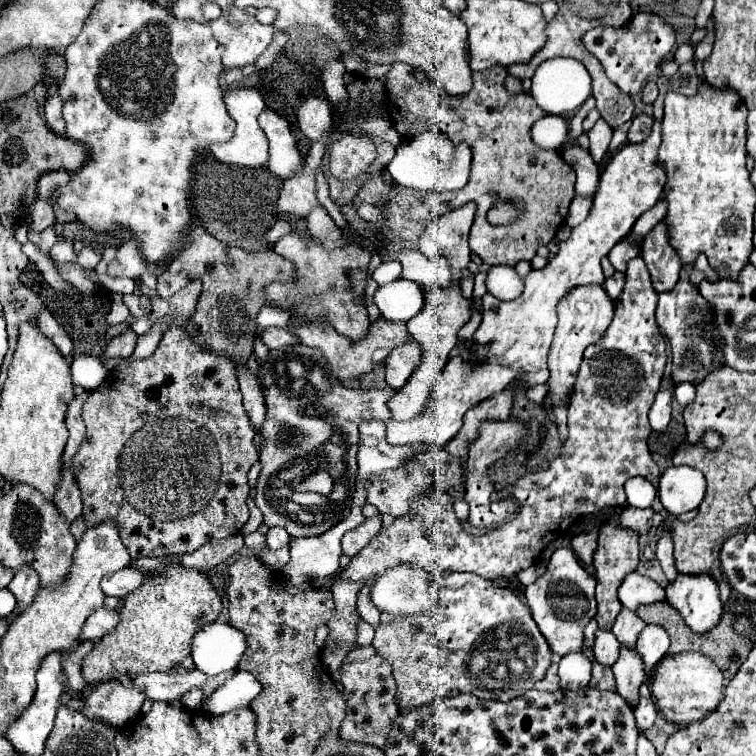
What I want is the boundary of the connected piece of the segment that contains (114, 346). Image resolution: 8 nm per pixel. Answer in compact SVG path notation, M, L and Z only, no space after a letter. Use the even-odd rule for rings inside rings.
M128 326L122 334L114 336L108 342L108 346L104 350L104 358L128 358L134 352L136 340L138 340L138 334Z

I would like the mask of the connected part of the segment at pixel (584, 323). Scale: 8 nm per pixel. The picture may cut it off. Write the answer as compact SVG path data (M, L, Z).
M600 284L598 286L580 286L578 290L572 290L566 298L562 298L562 302L558 306L558 326L556 326L554 342L552 342L550 354L548 354L550 380L548 380L548 394L540 404L542 416L550 416L558 404L564 404L564 406L570 404L570 400L574 396L578 368L584 358L584 350L602 336L602 332L610 326L612 318L614 318L614 304Z

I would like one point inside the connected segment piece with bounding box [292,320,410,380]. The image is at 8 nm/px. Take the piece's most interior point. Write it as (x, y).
(348, 359)

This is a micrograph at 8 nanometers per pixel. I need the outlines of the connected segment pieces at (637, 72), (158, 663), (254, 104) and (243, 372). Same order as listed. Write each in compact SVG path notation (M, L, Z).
M640 12L634 14L630 20L630 26L626 30L614 30L610 26L596 26L594 30L588 30L584 34L584 46L590 50L600 64L604 66L608 78L626 94L638 94L642 86L646 84L648 76L658 74L658 64L664 60L664 56L672 50L676 42L676 34L670 26L666 26L660 16Z
M166 566L162 574L152 574L146 582L122 600L118 630L108 634L84 658L84 680L92 686L142 672L168 672L190 656L190 638L206 622L214 622L222 610L222 600L212 582L198 570Z
M234 88L224 94L226 110L236 120L236 134L226 144L214 144L210 150L220 162L246 166L246 168L262 168L268 162L268 142L258 126L258 116L264 110L264 98L256 88Z
M236 364L236 376L240 382L240 390L244 396L244 410L254 424L254 428L260 432L262 422L266 418L266 406L262 398L262 390L258 386L258 380L250 374L250 370L244 364Z

